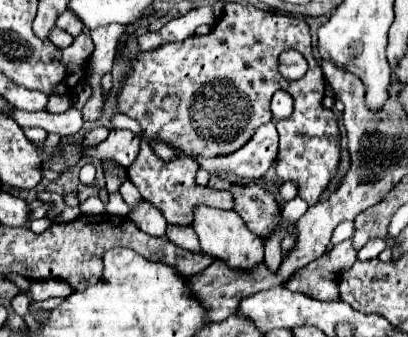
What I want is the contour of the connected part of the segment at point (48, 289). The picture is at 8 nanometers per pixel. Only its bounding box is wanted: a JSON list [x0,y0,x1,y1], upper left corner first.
[30,280,72,302]

